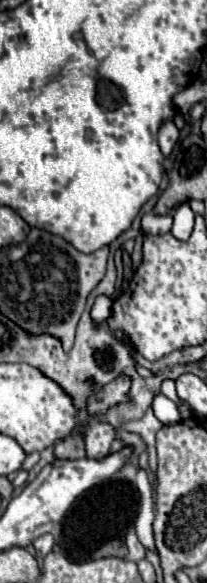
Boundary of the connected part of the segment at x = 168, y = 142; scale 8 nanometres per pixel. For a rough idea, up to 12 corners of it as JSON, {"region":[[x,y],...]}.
{"region":[[165,120],[159,128],[159,146],[171,154],[177,138],[177,126]]}

